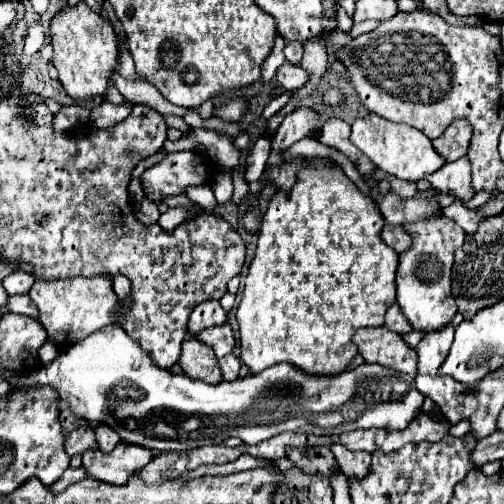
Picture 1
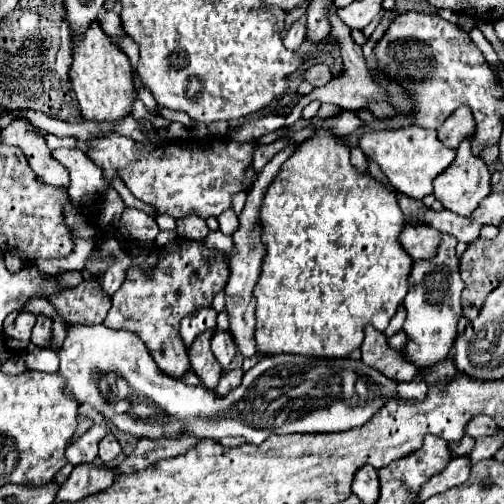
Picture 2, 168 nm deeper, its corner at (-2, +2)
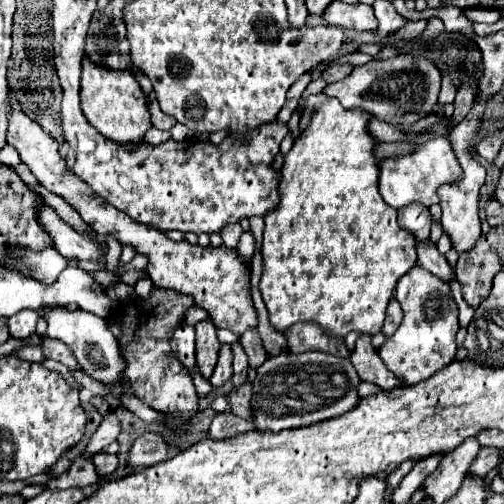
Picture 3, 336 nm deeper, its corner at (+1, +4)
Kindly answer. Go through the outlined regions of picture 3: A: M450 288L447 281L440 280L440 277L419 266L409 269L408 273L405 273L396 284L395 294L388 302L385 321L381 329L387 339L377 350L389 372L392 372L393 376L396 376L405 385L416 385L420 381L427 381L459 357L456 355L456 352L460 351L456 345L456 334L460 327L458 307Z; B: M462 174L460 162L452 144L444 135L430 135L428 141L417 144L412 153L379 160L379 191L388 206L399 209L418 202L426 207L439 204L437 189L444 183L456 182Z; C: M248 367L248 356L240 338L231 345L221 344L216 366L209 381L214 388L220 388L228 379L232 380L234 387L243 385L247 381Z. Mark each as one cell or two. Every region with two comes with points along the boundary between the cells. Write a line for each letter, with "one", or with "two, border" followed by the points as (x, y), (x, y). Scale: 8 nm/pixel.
A: two, border (394, 295), (401, 308), (402, 319), (394, 332), (387, 338)
B: one
C: two, border (231, 345), (232, 362), (231, 378)

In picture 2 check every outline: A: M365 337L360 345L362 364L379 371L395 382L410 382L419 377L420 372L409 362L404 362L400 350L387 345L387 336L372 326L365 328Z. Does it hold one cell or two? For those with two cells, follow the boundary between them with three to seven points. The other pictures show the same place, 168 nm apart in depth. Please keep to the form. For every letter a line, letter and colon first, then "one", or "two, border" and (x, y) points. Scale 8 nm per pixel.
A: one

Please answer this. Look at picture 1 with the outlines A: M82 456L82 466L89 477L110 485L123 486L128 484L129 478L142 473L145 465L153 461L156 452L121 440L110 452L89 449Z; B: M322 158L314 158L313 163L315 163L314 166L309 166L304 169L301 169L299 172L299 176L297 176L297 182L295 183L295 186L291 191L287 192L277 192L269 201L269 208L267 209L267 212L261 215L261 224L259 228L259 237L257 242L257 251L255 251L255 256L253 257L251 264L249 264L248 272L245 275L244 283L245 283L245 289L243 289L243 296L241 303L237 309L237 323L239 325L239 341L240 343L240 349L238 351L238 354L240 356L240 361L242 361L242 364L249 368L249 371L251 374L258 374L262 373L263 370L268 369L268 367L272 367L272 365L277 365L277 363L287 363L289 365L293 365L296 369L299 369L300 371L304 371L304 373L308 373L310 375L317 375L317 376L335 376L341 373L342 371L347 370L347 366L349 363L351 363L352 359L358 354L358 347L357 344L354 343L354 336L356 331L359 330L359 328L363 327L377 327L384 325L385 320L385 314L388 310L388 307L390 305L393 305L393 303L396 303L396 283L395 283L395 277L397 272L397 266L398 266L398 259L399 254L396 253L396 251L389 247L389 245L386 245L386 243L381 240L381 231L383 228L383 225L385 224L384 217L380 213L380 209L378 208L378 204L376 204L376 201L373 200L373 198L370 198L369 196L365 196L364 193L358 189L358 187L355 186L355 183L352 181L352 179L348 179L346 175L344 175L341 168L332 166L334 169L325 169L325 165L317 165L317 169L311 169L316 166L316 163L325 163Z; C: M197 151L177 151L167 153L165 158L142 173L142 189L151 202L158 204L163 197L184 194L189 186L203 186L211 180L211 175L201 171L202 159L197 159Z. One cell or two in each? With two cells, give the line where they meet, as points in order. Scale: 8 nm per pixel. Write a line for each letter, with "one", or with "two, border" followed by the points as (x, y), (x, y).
A: one
B: one
C: one

